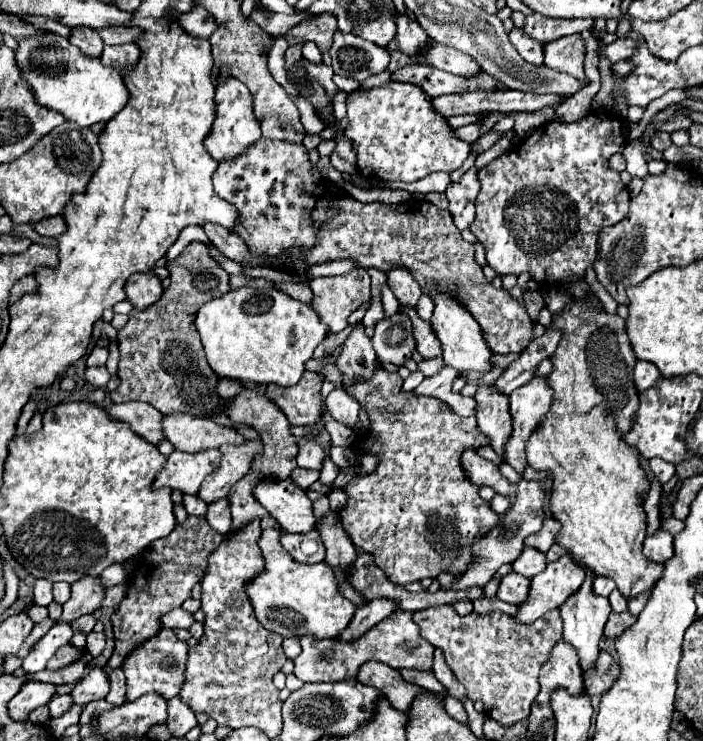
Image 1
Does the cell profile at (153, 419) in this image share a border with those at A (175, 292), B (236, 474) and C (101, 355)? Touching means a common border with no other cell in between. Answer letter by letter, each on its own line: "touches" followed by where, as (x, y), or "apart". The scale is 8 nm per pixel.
A: touches (141, 401)
B: apart
C: apart

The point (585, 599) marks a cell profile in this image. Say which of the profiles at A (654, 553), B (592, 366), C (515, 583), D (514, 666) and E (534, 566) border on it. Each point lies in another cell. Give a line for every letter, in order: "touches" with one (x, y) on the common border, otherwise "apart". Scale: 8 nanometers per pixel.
A: apart
B: touches (587, 566)
C: apart
D: touches (562, 622)
E: apart

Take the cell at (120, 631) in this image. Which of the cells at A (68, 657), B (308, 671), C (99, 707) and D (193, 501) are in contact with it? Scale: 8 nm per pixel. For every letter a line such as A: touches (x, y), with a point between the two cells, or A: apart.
A: apart
B: apart
C: apart
D: touches (197, 515)

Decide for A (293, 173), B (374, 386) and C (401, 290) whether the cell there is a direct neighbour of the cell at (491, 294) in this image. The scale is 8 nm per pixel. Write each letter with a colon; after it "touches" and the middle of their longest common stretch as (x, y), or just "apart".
A: touches (317, 234)
B: apart
C: touches (411, 274)

